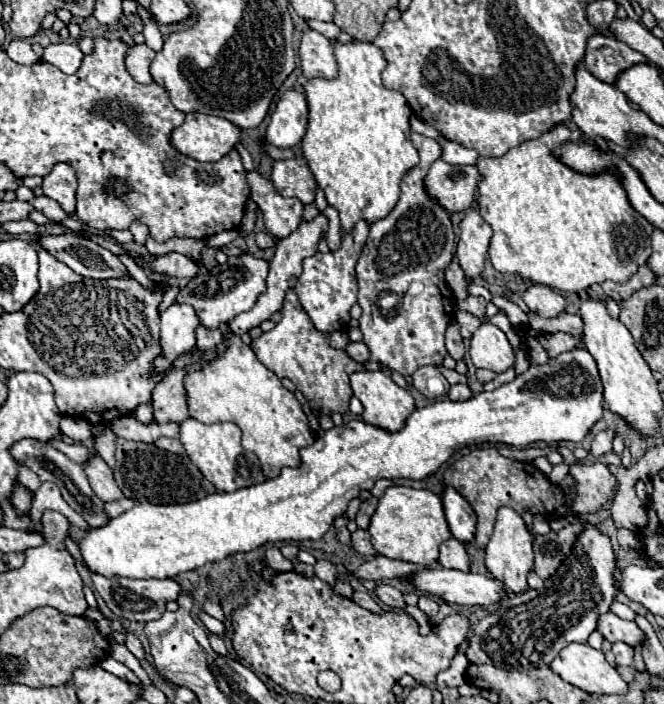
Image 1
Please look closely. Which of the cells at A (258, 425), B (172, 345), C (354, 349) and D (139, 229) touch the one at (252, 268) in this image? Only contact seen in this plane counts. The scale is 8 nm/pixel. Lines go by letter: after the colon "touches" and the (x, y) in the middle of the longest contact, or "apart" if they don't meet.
A: touches (213, 327)
B: touches (192, 306)
C: apart
D: apart

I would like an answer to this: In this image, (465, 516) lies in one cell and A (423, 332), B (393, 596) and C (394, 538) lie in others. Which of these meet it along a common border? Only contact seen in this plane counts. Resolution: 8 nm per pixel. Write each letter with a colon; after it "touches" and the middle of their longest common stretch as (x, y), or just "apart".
A: apart
B: apart
C: touches (445, 516)

